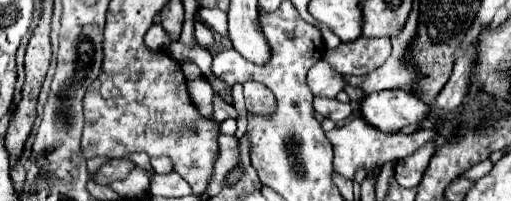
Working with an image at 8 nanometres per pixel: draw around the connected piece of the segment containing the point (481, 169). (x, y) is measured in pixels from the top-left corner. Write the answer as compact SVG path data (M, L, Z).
M483 160L483 162L475 164L475 166L471 166L471 168L463 174L463 178L469 178L469 180L477 182L477 180L479 180L479 178L483 178L491 168L493 168L493 164L491 164L489 160Z

